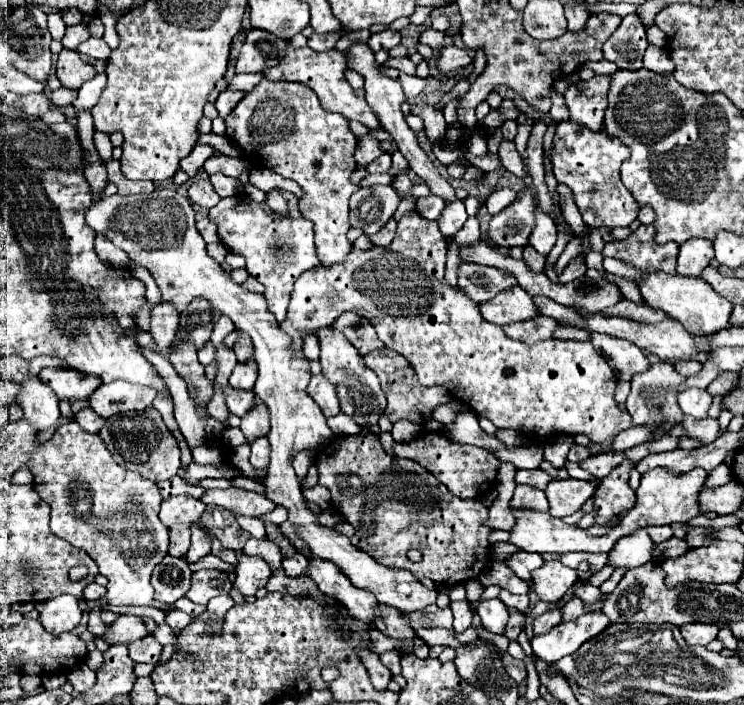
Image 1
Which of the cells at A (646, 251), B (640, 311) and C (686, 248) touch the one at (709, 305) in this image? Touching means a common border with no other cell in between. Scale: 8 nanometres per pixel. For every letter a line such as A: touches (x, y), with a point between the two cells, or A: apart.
A: touches (658, 270)
B: touches (657, 308)
C: touches (687, 276)

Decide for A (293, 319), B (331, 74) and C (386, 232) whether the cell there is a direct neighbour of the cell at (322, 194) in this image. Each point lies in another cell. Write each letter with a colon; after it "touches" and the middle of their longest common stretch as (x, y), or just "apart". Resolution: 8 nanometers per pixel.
A: touches (337, 262)
B: touches (313, 92)
C: apart

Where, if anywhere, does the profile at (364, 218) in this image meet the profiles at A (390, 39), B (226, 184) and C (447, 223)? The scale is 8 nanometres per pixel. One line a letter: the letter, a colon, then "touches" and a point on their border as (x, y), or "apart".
A: apart
B: apart
C: apart

